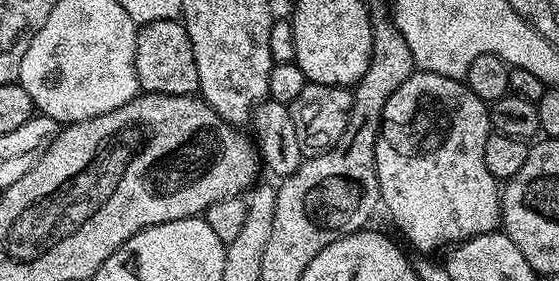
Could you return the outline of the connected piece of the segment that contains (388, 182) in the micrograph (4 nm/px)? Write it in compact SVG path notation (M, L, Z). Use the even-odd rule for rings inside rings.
M415 71L411 73L396 91L392 91L392 99L384 103L384 115L382 116L382 125L378 128L378 142L374 158L376 159L376 175L378 176L378 195L381 208L390 212L390 217L394 220L394 225L400 232L406 236L406 241L414 249L419 249L419 254L430 255L433 249L438 249L441 245L453 247L459 241L466 241L470 237L475 237L481 233L492 233L500 225L500 185L496 178L488 171L484 163L484 143L490 138L490 111L487 102L481 101L468 86L465 80L457 81L448 79L444 75L435 73L424 73Z

